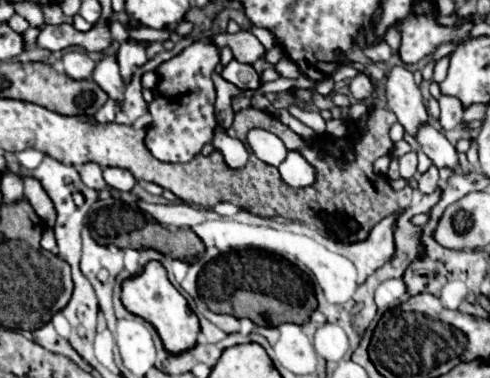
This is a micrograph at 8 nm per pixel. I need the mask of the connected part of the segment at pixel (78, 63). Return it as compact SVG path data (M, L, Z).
M66 51L62 57L64 71L72 79L88 79L94 71L94 61L88 57L86 51Z

